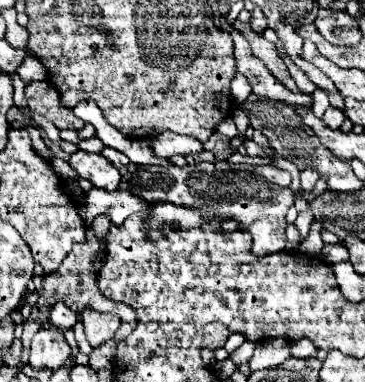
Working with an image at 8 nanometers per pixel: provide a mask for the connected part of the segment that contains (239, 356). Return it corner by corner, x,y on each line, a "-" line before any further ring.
247,340
241,348
237,348
235,352
231,352
229,354
229,360
235,364
235,366
241,366
241,364
245,364
245,362
249,362
251,360
251,356
253,356
253,350
255,350
255,342
251,342
251,340

